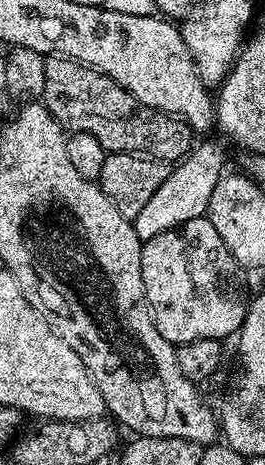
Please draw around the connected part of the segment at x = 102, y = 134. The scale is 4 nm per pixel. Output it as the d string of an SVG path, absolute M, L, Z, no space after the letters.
M46 58L41 99L66 132L91 133L106 153L128 151L173 165L195 146L195 132L176 115L164 115L135 101L111 77L74 59Z

